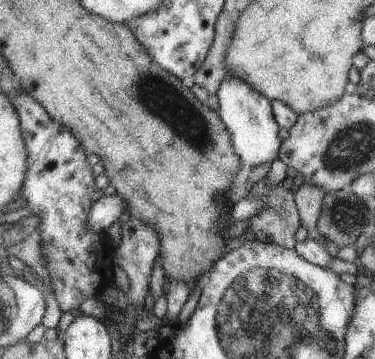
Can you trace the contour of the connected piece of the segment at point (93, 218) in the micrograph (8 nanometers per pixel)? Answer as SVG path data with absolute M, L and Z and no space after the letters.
M115 192L104 194L90 206L86 227L94 233L105 234L113 222L126 217L126 202Z

